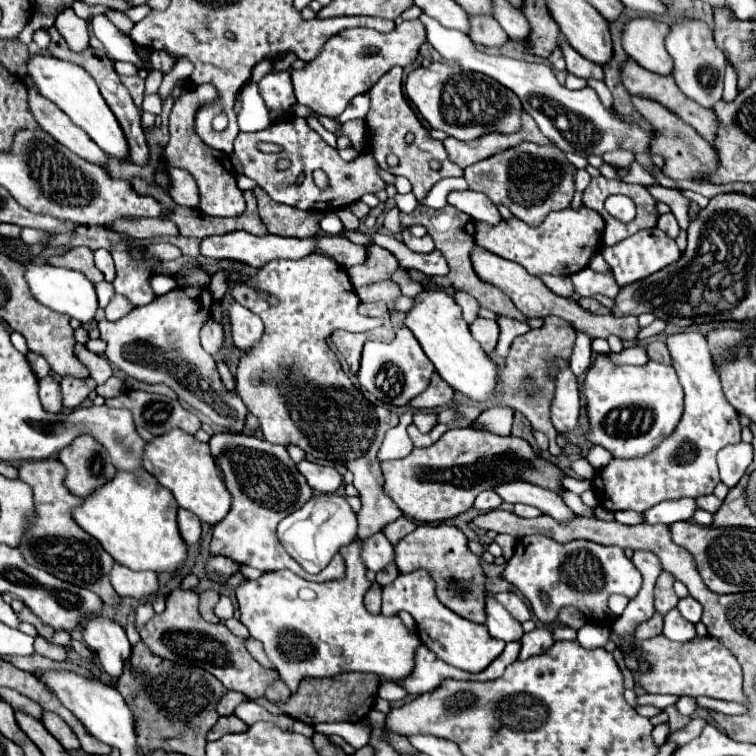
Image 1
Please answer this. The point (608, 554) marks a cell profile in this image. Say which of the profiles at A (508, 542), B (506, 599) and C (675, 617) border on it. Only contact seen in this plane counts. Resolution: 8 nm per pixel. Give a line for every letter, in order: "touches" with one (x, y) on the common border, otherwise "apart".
A: touches (514, 550)
B: touches (526, 602)
C: apart

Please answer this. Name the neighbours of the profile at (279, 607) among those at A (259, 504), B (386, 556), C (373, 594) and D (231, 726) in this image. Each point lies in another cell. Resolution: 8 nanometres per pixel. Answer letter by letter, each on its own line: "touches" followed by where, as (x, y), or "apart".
A: touches (309, 580)
B: touches (361, 555)
C: touches (365, 606)
D: apart

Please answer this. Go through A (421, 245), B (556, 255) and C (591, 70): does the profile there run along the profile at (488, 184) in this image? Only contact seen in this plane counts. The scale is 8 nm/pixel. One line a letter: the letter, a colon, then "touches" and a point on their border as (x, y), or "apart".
A: apart
B: touches (542, 221)
C: apart

